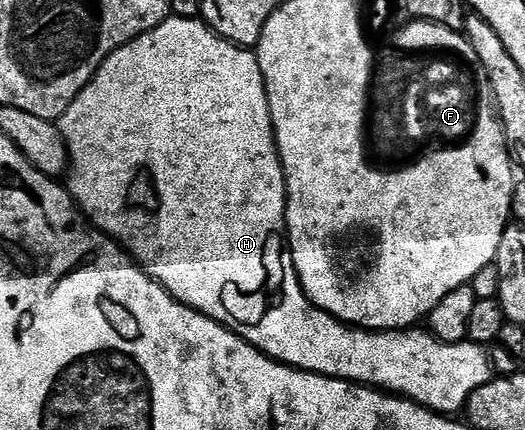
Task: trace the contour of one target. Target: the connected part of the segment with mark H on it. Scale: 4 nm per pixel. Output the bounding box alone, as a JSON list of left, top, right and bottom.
[59,17,491,413]

